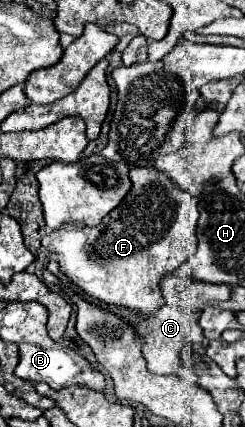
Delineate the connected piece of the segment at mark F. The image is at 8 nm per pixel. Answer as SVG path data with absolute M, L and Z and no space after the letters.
M134 167L130 171L132 191L130 195L114 209L98 227L84 225L62 225L60 229L48 233L42 239L42 245L58 255L60 271L78 285L86 295L104 305L126 307L142 317L152 317L158 307L162 307L160 279L174 273L188 257L196 253L196 221L198 221L198 201L178 189L164 173L158 173L154 167Z

